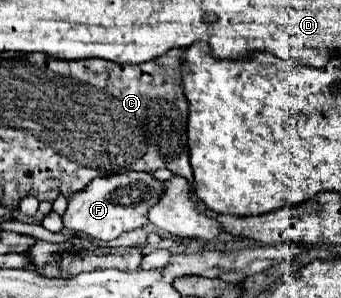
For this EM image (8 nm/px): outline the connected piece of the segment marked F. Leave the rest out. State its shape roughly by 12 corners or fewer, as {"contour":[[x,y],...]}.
{"contour":[[98,177],[68,199],[64,227],[102,241],[144,227],[164,183]]}

